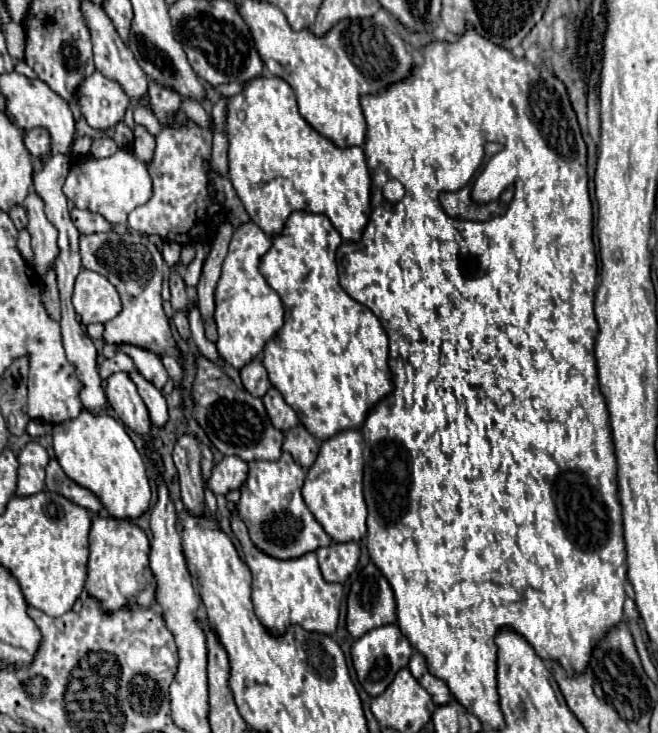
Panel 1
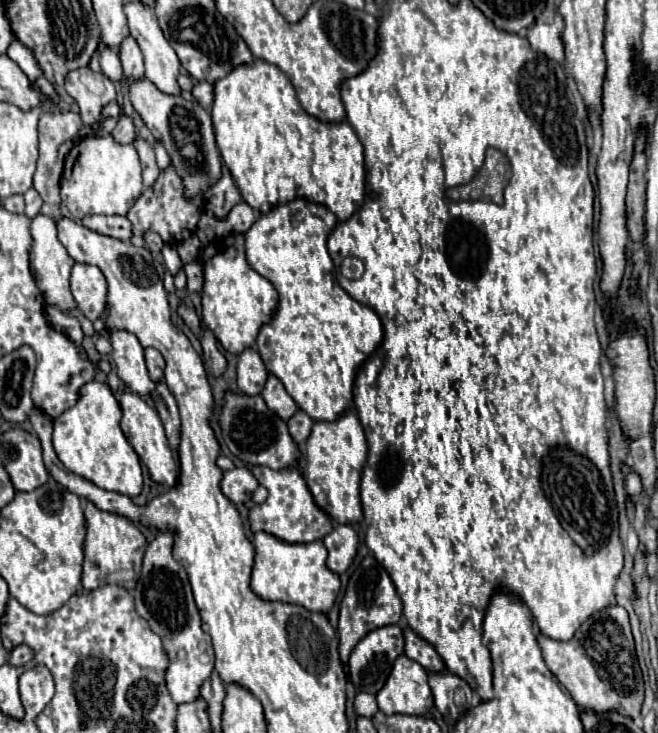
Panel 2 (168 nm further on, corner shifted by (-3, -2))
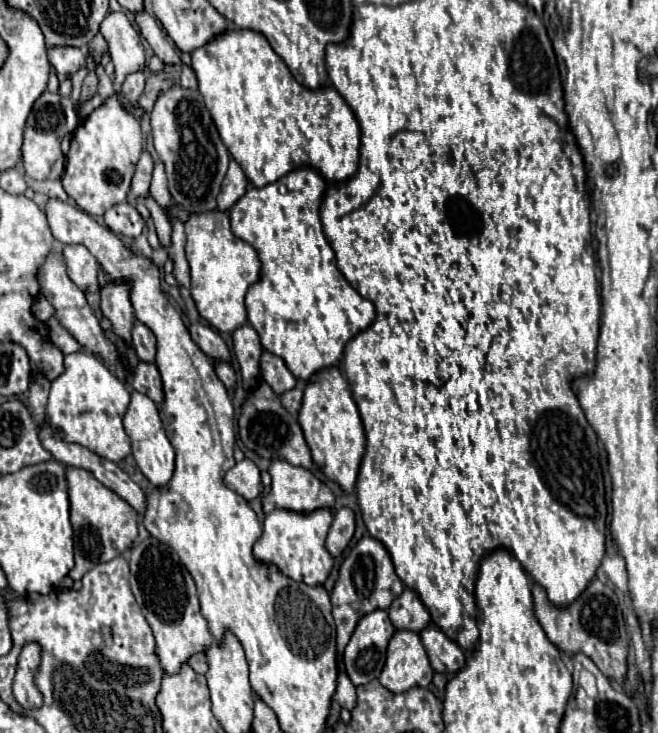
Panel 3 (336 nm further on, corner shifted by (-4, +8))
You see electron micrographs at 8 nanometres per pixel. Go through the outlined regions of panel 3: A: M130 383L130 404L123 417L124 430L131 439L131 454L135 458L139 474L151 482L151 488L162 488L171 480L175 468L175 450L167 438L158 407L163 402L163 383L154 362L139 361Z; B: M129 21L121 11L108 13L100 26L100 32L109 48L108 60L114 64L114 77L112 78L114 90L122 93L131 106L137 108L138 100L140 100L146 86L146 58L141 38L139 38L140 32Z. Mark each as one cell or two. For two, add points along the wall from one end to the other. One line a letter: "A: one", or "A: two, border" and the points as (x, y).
A: two, border (131, 390), (145, 393), (158, 406)
B: two, border (146, 72), (143, 70), (132, 72), (123, 81), (119, 91)

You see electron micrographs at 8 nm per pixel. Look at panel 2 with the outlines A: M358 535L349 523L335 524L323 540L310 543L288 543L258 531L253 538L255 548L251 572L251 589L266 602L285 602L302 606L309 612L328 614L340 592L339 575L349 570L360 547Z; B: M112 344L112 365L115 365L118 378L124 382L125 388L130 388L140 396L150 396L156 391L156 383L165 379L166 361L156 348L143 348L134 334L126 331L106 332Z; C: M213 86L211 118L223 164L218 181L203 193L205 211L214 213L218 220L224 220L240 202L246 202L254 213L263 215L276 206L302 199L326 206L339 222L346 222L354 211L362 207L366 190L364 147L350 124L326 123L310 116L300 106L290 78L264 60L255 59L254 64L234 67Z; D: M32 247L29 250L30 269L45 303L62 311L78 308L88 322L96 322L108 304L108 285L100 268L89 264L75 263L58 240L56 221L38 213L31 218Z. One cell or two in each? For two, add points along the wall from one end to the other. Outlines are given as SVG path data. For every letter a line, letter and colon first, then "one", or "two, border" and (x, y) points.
A: two, border (322, 540), (327, 552), (325, 564), (332, 571), (339, 574)
B: two, border (144, 348), (143, 357), (147, 372), (155, 383)
C: two, border (223, 162), (233, 182), (243, 201)
D: two, border (75, 263), (70, 270), (69, 287), (77, 307)

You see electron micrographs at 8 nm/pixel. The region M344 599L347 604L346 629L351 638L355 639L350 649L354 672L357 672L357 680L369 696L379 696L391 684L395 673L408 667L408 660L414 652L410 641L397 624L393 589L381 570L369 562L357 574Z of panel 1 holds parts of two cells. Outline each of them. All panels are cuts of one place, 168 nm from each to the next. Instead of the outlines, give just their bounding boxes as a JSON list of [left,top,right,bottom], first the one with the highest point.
[[344,562,397,639],[351,623,414,696]]

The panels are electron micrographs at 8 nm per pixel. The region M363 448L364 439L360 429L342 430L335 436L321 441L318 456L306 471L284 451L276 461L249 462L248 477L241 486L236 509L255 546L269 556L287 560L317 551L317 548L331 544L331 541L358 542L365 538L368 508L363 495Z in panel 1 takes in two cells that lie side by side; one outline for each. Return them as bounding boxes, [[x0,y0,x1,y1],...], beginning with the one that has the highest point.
[[303,429,368,542],[236,451,332,560]]

